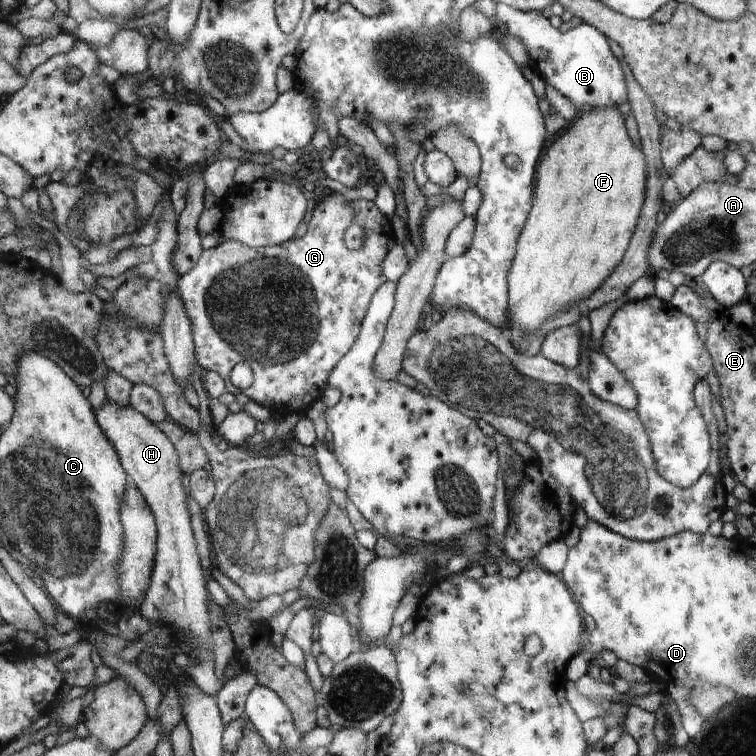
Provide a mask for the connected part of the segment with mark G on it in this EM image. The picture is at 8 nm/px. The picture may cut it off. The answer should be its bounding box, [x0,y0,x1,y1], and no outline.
[175,191,393,416]

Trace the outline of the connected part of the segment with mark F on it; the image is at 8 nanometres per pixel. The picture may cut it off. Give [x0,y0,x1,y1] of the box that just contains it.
[510,105,644,332]

